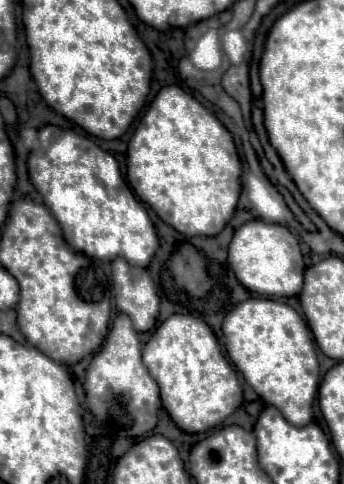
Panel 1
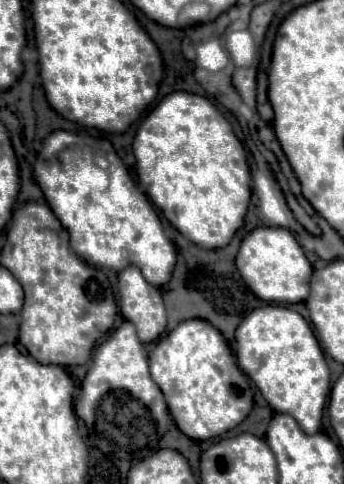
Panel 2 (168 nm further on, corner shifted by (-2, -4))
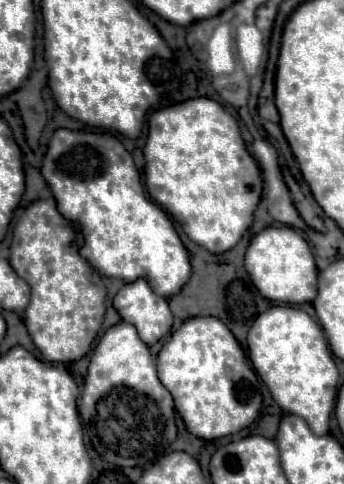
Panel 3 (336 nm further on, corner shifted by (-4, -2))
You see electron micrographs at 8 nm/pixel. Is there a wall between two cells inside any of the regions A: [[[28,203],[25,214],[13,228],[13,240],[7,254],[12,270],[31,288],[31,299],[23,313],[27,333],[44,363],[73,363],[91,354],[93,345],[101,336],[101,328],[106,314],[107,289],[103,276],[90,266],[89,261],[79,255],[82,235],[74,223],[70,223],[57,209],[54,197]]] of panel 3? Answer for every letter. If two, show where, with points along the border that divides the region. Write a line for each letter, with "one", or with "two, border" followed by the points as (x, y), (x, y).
A: one

